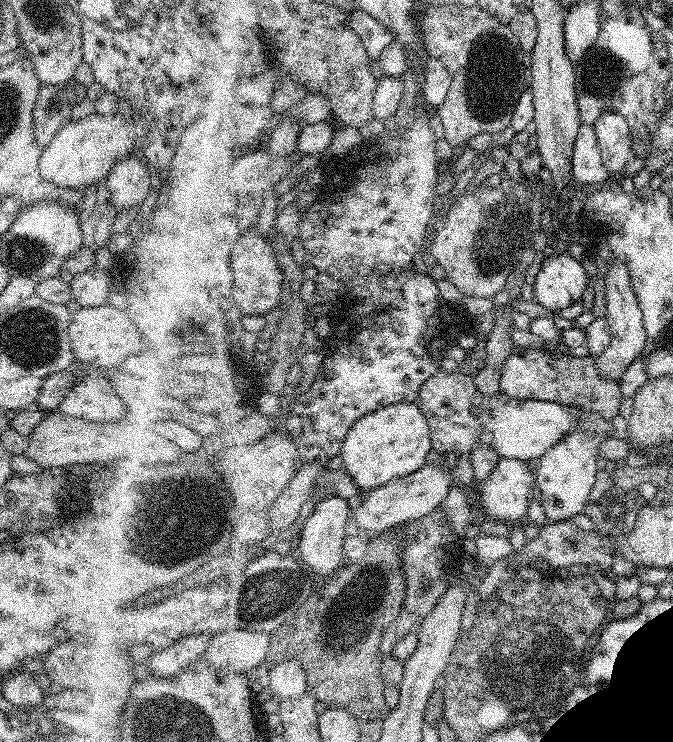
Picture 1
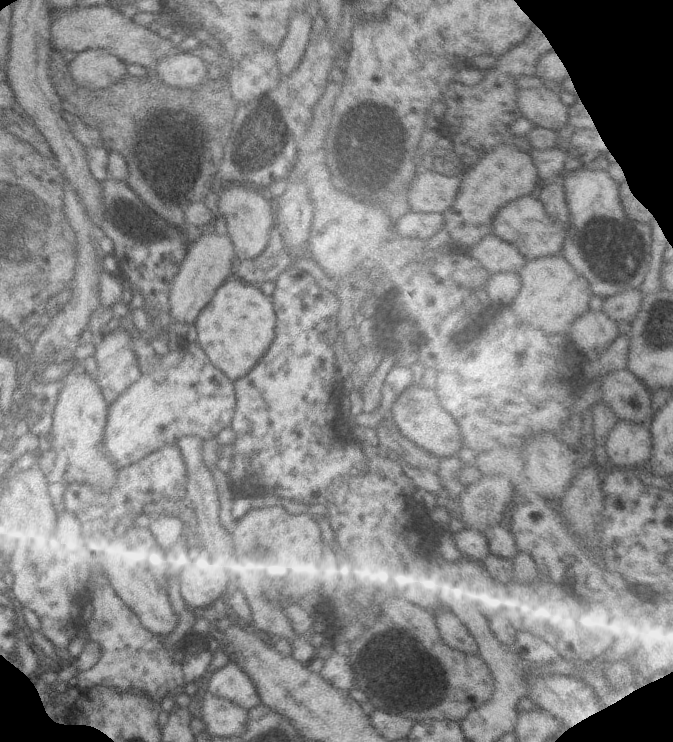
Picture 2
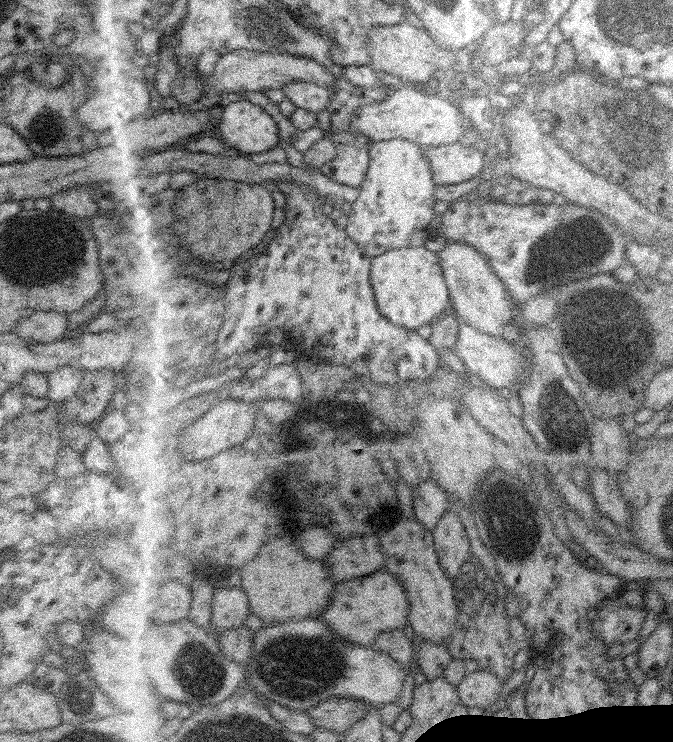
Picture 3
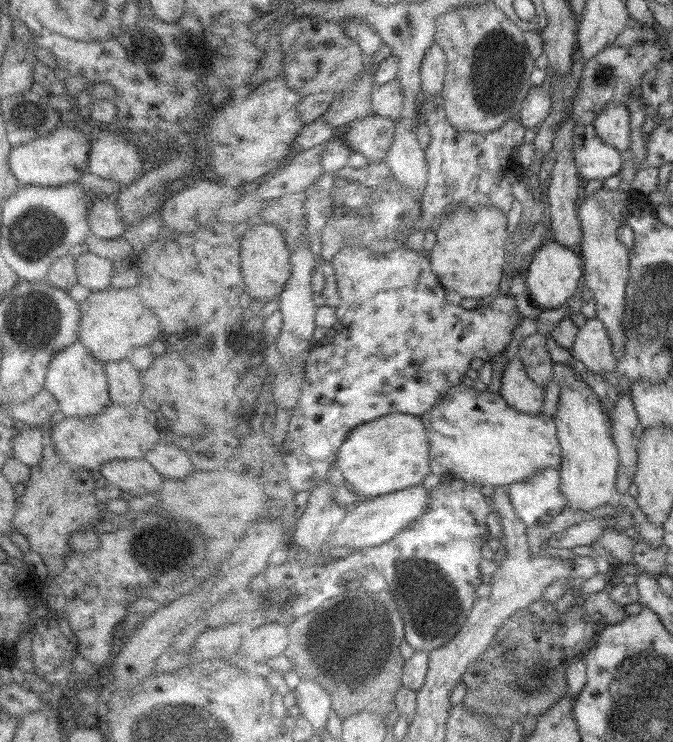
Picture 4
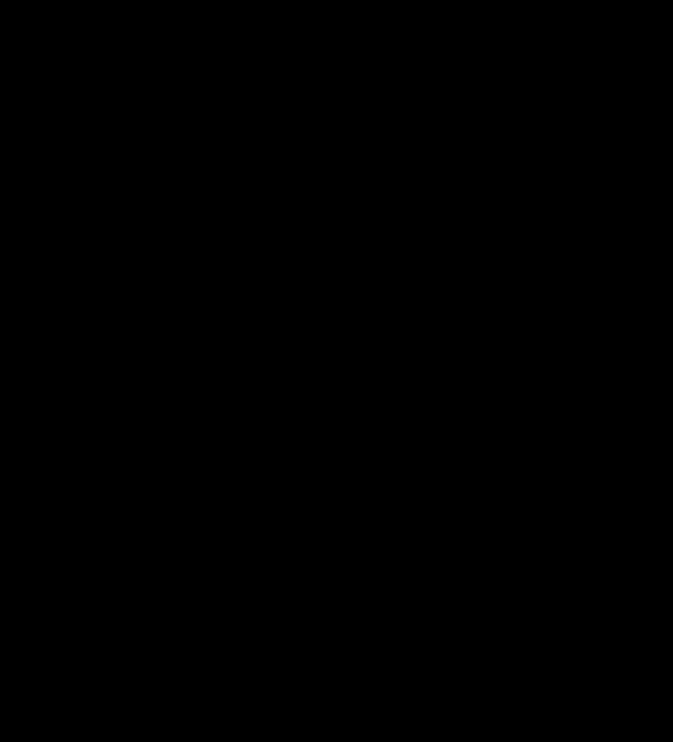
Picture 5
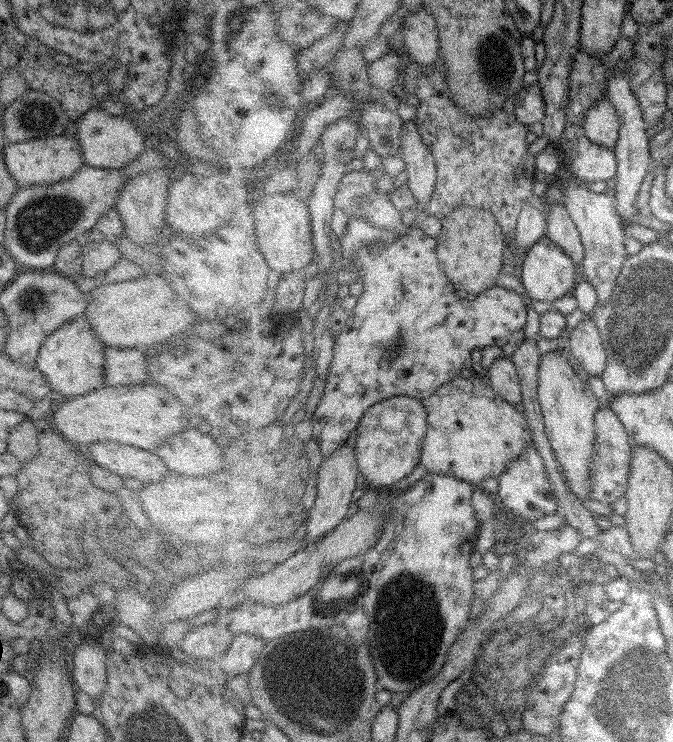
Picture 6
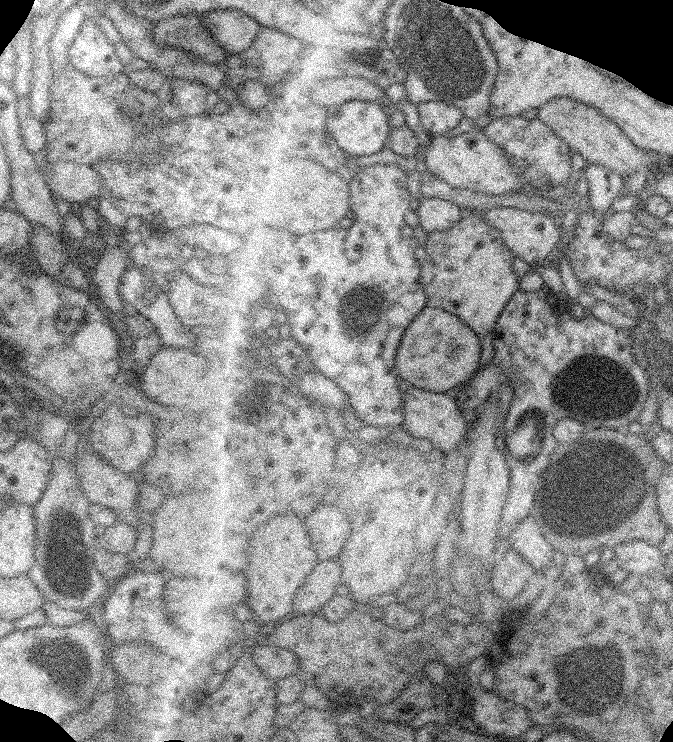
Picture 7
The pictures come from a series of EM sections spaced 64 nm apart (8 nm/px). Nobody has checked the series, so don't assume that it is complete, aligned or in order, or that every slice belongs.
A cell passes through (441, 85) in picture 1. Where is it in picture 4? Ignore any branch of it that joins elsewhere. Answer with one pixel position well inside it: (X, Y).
(435, 66)

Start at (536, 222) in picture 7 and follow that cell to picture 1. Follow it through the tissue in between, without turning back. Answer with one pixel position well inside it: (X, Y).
(506, 496)

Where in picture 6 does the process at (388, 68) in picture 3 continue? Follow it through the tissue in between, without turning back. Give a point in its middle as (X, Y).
(654, 497)

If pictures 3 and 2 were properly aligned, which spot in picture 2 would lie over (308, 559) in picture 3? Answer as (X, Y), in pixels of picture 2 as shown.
(519, 287)

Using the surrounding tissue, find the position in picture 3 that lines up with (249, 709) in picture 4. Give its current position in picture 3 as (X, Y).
(671, 458)

